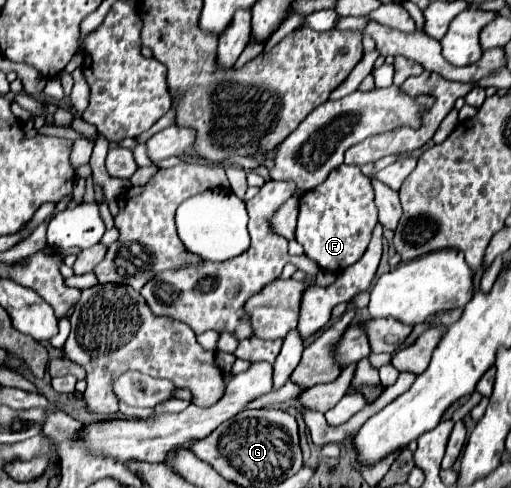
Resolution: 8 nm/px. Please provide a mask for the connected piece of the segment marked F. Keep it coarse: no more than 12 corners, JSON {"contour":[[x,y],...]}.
{"contour":[[358,164],[300,196],[296,240],[320,268],[362,258],[378,208]]}

